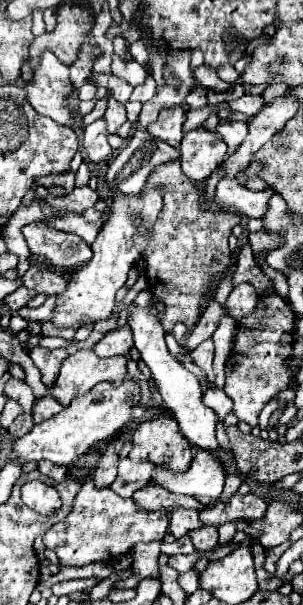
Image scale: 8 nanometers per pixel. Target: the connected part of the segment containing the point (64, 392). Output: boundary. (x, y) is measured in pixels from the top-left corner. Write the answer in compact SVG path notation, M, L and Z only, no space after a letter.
M76 351L68 355L60 367L56 377L56 385L52 385L50 393L62 405L68 405L76 395L88 393L96 383L110 381L120 385L126 377L126 357L108 357L100 359L94 351Z

